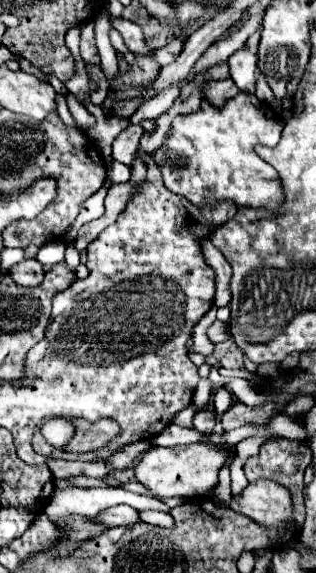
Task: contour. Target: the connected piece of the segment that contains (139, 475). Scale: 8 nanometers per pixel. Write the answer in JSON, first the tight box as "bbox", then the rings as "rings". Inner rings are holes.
{"bbox":[136,443,226,499],"rings":[[[192,443],[180,447],[152,447],[146,451],[136,465],[136,479],[158,499],[168,499],[174,495],[198,497],[218,483],[218,471],[226,461],[226,451],[212,447],[208,443]]]}

